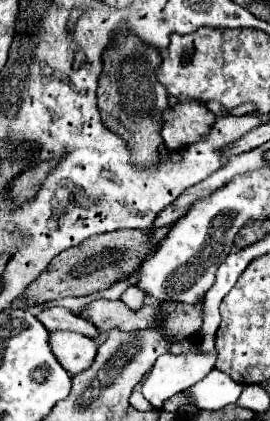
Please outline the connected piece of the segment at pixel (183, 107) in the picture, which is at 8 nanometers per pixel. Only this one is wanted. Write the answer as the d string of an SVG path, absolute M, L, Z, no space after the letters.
M178 101L164 111L162 139L170 151L178 151L210 131L216 117L200 101Z

